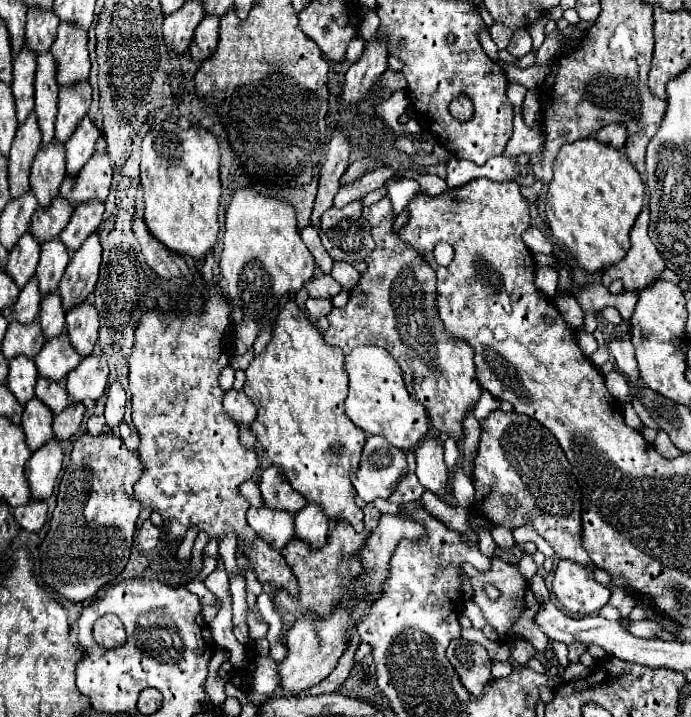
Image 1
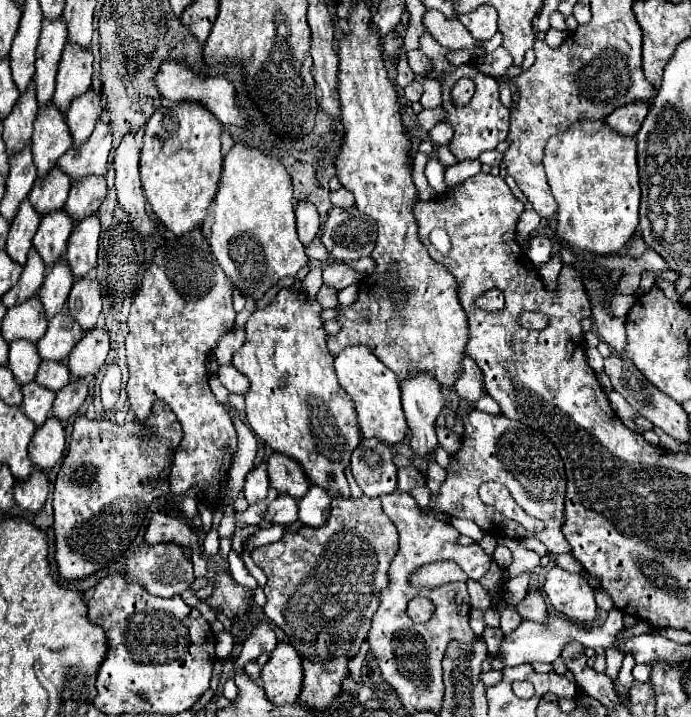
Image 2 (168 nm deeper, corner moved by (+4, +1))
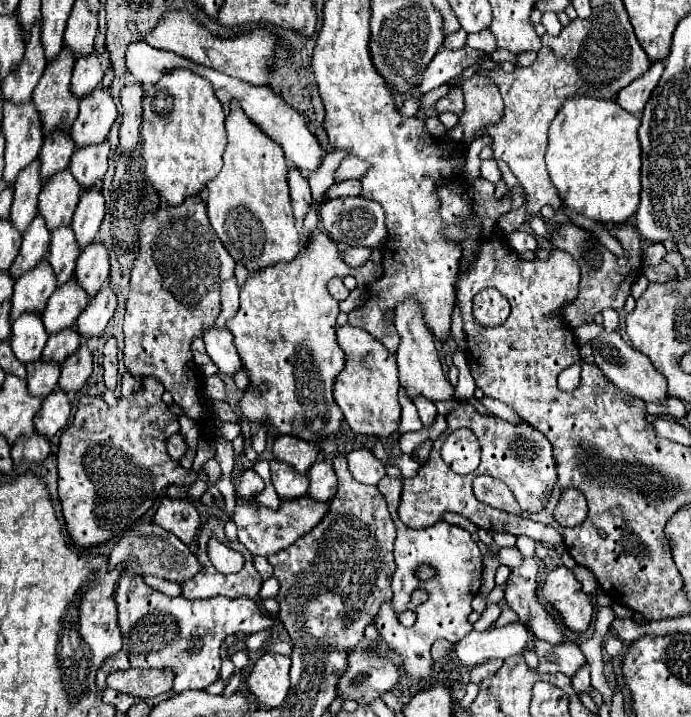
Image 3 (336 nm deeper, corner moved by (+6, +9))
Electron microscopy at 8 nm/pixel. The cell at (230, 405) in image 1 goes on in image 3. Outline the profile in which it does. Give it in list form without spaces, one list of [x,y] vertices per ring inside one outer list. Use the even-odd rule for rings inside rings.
[[[210,326],[204,330],[204,344],[206,344],[206,352],[212,358],[212,362],[220,368],[220,372],[224,376],[234,376],[234,372],[240,370],[242,362],[240,356],[236,352],[236,346],[232,344],[232,332],[226,328],[216,328]]]

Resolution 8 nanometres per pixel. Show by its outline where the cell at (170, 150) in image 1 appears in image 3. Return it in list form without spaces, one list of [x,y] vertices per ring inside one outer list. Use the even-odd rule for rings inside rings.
[[[174,68],[164,74],[150,92],[156,94],[154,98],[144,98],[144,120],[140,128],[146,176],[166,204],[178,206],[184,198],[200,194],[206,182],[222,168],[226,112],[212,90],[212,84],[186,68]]]

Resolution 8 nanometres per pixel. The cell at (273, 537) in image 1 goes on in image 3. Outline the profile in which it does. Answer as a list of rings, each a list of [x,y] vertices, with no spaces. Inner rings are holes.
[[[272,460],[270,468],[272,468],[272,484],[282,500],[294,500],[308,492],[310,480],[306,474],[296,472],[290,464],[282,460]]]

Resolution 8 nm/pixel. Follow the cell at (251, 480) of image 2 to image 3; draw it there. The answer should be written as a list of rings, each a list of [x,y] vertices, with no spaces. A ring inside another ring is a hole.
[[[250,468],[244,470],[240,482],[236,484],[236,508],[234,508],[234,523],[238,526],[238,540],[256,556],[270,556],[278,550],[290,546],[304,534],[308,534],[330,510],[328,502],[318,502],[308,496],[300,496],[296,500],[280,500],[277,512],[264,508],[256,502],[256,496],[264,490],[264,480]]]

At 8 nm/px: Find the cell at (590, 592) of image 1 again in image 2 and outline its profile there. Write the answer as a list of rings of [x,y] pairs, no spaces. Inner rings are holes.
[[[554,566],[546,574],[544,592],[550,604],[574,622],[592,622],[596,618],[594,590],[582,574],[566,572]]]

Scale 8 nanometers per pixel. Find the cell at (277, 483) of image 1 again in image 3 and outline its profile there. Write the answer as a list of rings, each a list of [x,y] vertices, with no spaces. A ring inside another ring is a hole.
[[[290,434],[278,436],[274,442],[274,458],[290,462],[290,466],[294,466],[300,474],[306,474],[308,468],[318,460],[318,456],[320,448],[316,444]]]

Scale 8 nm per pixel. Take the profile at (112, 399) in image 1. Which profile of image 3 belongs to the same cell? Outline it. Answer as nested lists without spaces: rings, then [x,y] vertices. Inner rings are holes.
[[[108,338],[102,348],[102,366],[104,366],[104,384],[106,388],[116,388],[118,378],[118,358],[116,358],[116,338]]]

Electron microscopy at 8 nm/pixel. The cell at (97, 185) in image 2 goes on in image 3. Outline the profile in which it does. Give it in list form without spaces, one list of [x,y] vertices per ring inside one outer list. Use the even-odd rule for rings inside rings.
[[[108,140],[74,150],[70,158],[70,172],[82,184],[82,188],[100,184],[108,168],[108,154],[110,154]]]

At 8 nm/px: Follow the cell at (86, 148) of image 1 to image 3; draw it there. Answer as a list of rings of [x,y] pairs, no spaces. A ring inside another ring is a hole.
[[[106,50],[90,54],[80,54],[74,64],[74,76],[72,76],[72,92],[78,98],[84,98],[92,88],[96,88],[102,82],[102,76],[106,68],[110,66],[110,54]]]

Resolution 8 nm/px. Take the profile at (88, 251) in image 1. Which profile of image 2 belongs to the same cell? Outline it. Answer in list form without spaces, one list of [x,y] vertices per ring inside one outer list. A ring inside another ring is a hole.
[[[96,216],[78,222],[68,238],[66,248],[66,262],[72,270],[74,278],[86,278],[90,270],[96,268],[96,254],[98,254],[98,234],[100,234],[100,220]]]

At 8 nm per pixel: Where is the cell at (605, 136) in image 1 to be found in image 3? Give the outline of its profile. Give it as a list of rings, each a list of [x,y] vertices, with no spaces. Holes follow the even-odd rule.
[[[658,60],[654,64],[650,64],[650,70],[646,74],[642,74],[640,78],[636,78],[632,84],[628,84],[626,88],[620,90],[618,94],[618,104],[622,108],[626,108],[628,112],[642,112],[652,90],[656,88],[660,76],[664,70],[664,60]]]

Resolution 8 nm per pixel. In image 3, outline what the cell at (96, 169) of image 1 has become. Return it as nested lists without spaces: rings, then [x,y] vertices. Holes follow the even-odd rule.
[[[96,86],[88,96],[80,100],[80,114],[70,130],[76,146],[90,146],[104,142],[114,120],[118,116],[110,90]]]

